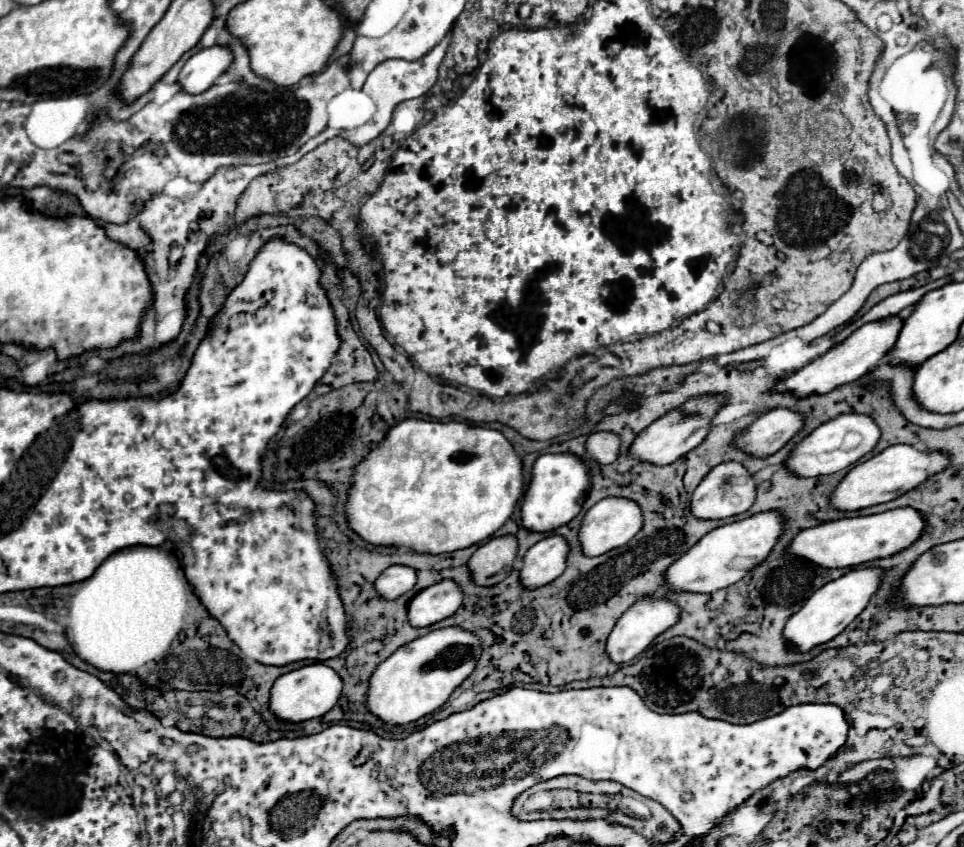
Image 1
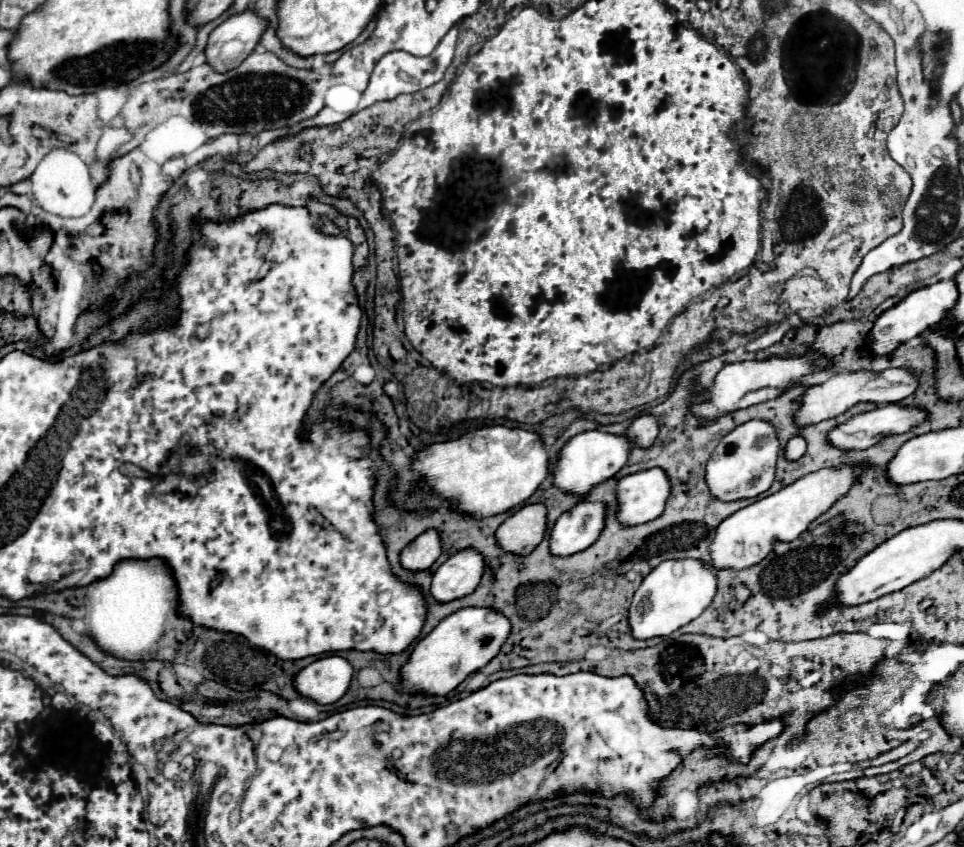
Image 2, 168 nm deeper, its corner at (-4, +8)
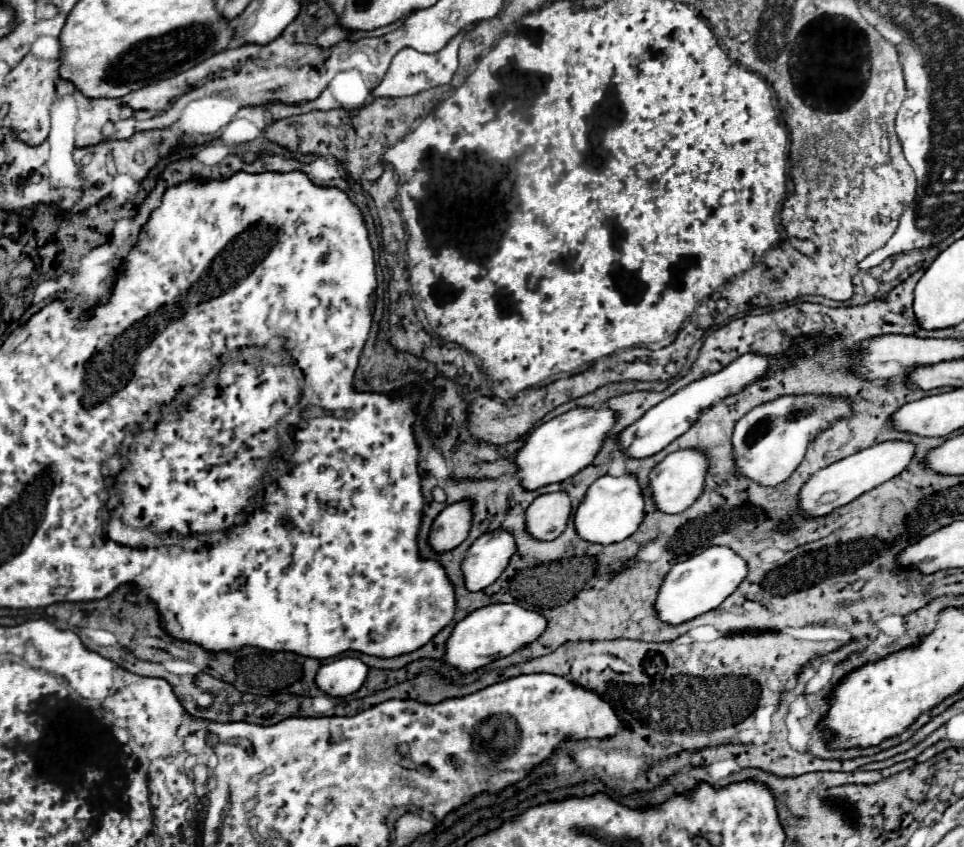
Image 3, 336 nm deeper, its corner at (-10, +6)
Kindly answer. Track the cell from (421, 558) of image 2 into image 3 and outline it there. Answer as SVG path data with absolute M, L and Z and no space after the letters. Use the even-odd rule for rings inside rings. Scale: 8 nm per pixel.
M460 500L446 506L432 524L430 530L430 546L436 552L446 552L462 544L472 528L472 502Z

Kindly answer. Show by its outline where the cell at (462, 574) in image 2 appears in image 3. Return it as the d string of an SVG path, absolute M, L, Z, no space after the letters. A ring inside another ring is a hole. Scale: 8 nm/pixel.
M502 528L482 534L470 546L468 558L462 562L466 588L470 592L478 592L496 582L516 548L514 536Z

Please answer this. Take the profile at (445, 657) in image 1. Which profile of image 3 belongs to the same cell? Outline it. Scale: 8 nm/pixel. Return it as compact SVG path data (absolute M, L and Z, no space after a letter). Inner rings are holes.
M514 602L510 604L490 604L486 608L480 608L460 620L452 632L452 636L446 642L446 660L448 664L454 664L460 672L472 672L480 666L490 664L496 658L508 656L516 652L522 646L528 646L534 642L542 632L546 630L548 620L536 612L522 608Z

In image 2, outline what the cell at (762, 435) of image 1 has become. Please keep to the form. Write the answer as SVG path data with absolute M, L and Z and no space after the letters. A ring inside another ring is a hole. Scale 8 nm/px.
M888 368L882 372L838 372L832 374L824 384L810 386L800 396L800 410L794 414L796 426L810 426L828 418L834 418L842 412L846 412L850 406L858 402L874 402L874 404L894 404L902 398L910 396L916 390L916 378L902 370L902 368Z

